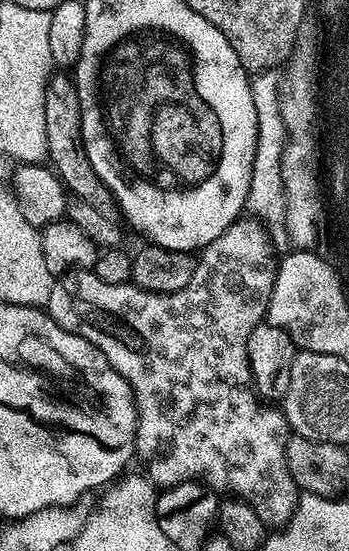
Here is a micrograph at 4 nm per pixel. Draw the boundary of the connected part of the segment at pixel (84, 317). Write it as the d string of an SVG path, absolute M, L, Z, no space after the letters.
M240 219L227 228L224 233L213 243L209 243L197 257L197 264L193 271L193 279L189 279L189 287L185 287L176 293L150 293L144 289L138 289L135 284L110 285L89 269L75 269L72 273L64 273L56 276L53 283L53 295L49 295L45 306L46 312L51 314L65 331L73 335L81 335L93 347L97 347L109 359L109 363L123 376L131 385L131 392L137 410L137 424L135 426L135 452L138 460L143 460L146 476L152 485L166 487L168 485L180 485L186 481L201 481L210 485L216 491L224 491L236 495L248 501L256 509L257 515L261 517L267 527L281 527L291 517L296 506L299 505L301 490L293 483L293 475L289 475L289 467L285 463L285 447L289 436L289 426L286 417L278 408L263 411L259 404L255 386L251 380L251 364L249 363L249 335L259 325L264 324L267 315L267 304L273 291L275 282L275 270L277 268L277 256L271 248L272 242L266 236L263 237L250 225L252 222L247 219Z

